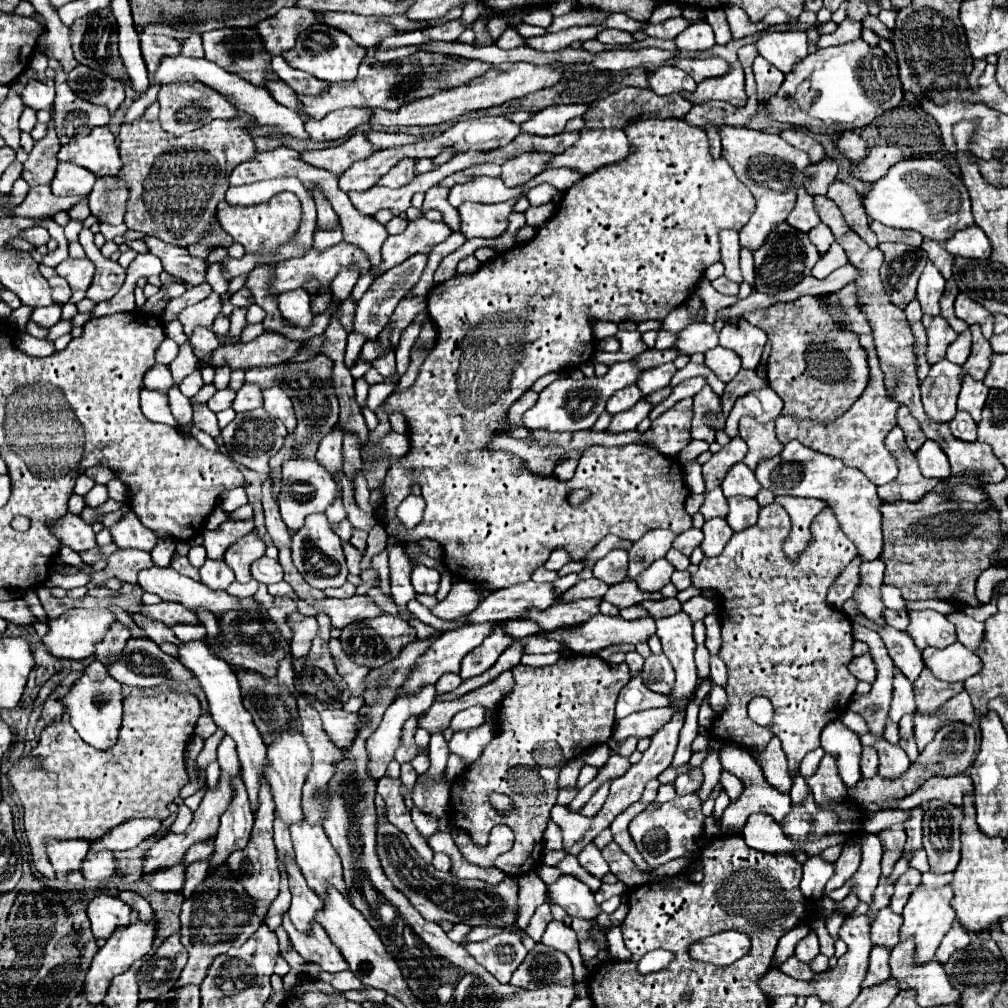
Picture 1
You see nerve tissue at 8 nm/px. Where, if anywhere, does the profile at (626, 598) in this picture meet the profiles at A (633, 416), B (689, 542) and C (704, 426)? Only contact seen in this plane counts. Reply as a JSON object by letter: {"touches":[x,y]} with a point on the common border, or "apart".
{"A":"apart","B":"apart","C":"apart"}

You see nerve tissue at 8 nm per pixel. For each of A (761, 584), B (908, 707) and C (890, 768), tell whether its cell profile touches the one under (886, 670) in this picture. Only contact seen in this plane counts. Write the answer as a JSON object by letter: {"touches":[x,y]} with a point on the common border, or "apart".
{"A":{"touches":[852,630]},"B":{"touches":[892,693]},"C":{"touches":[875,733]}}

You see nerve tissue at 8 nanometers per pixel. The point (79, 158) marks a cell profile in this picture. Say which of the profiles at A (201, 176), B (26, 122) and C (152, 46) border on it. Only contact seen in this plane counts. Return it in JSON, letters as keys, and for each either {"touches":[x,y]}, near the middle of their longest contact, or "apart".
{"A":{"touches":[117,146]},"B":"apart","C":"apart"}

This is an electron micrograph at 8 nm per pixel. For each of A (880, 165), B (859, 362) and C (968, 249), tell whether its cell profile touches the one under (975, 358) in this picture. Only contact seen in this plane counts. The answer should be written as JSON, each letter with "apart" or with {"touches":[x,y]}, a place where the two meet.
{"A":"apart","B":"apart","C":"apart"}

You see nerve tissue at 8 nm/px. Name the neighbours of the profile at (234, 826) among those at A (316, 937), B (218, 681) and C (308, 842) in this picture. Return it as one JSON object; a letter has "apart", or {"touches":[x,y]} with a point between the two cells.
{"A":"apart","B":{"touches":[246,794]},"C":"apart"}

